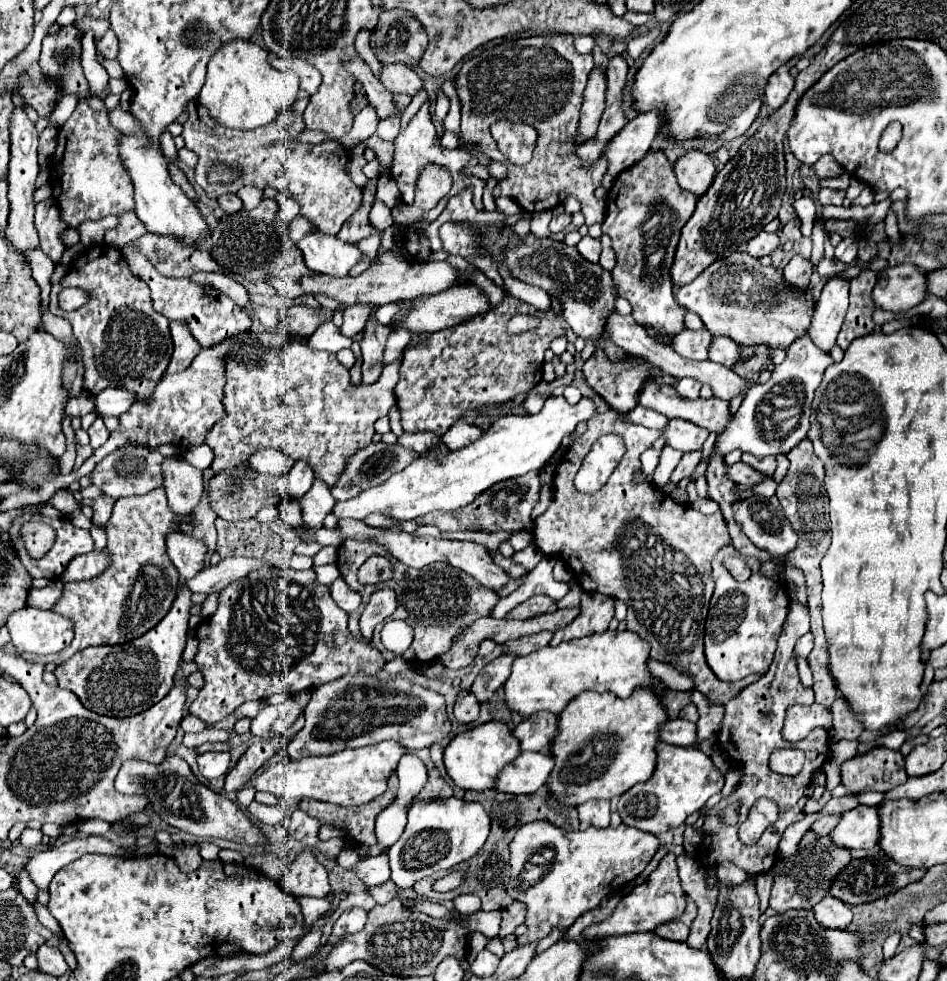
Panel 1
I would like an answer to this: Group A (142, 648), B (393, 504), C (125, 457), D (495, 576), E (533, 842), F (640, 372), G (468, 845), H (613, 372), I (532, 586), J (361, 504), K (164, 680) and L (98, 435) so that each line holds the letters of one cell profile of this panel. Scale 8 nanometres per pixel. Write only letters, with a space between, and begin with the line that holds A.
A K
B J
C
D
E
F H
G
I
L

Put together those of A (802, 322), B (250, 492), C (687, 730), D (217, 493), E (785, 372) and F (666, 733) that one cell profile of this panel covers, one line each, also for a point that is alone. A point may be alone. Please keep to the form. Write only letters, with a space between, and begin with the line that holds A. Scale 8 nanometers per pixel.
A
B D
C F
E

